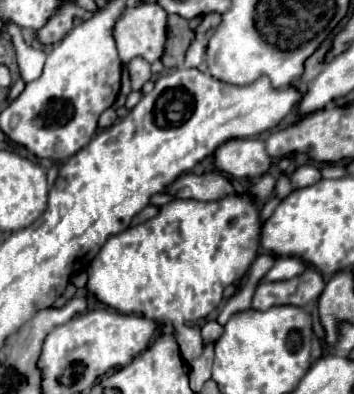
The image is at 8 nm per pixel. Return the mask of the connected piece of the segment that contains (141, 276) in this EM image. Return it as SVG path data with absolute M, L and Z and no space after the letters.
M229 194L215 202L171 200L169 204L161 206L159 214L149 222L137 228L127 228L105 242L97 258L93 258L87 268L87 288L103 304L123 314L141 314L145 318L171 324L197 322L219 306L223 300L223 290L229 284L247 274L249 266L257 258L259 234L261 218L249 194Z

